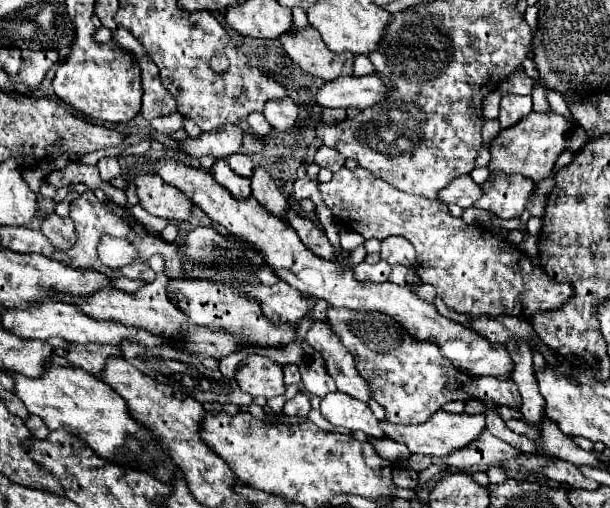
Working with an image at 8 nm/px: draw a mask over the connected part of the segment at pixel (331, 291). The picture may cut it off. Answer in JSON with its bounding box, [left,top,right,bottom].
[153,159,513,379]

